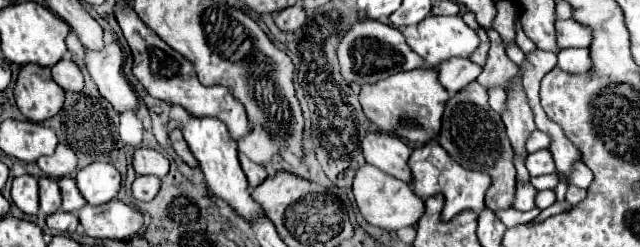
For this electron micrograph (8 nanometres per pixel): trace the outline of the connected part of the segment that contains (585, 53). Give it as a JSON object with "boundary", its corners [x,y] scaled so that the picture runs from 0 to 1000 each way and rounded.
{"boundary":[[[888,194],[872,219],[872,275],[891,300],[916,300],[922,291],[925,243],[919,194]]]}

